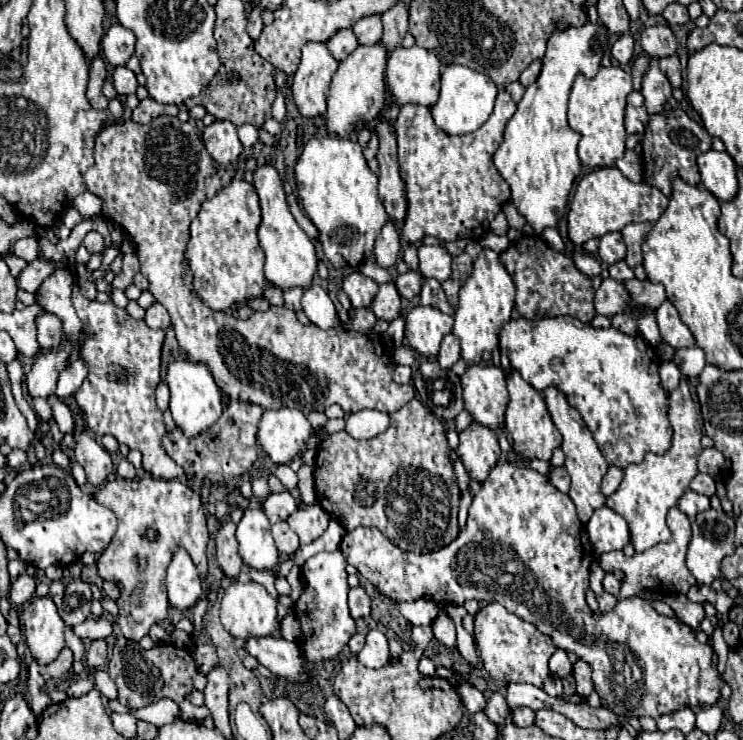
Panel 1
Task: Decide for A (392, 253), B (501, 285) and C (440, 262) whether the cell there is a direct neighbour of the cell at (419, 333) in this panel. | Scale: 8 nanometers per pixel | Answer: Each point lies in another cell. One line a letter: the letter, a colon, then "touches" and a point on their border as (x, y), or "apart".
A: apart
B: touches (452, 324)
C: apart

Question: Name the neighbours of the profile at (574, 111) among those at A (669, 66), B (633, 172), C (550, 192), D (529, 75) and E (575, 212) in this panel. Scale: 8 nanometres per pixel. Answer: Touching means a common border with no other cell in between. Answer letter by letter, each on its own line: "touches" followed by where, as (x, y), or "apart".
A: apart
B: touches (619, 157)
C: touches (567, 109)
D: apart
E: touches (604, 167)

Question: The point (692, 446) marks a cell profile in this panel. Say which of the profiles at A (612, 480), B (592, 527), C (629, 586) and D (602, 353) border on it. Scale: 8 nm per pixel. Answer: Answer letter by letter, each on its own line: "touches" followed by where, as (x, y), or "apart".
A: touches (618, 484)
B: touches (623, 518)
C: touches (669, 530)
D: touches (671, 439)

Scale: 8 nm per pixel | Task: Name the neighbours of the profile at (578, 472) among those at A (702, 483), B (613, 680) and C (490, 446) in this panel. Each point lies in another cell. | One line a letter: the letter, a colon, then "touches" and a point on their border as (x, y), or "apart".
A: apart
B: touches (575, 509)
C: apart

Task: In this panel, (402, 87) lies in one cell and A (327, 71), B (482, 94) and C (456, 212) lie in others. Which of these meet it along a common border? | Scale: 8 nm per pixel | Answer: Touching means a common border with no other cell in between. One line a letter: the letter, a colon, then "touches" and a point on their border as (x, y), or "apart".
A: apart
B: touches (439, 86)
C: touches (408, 103)

